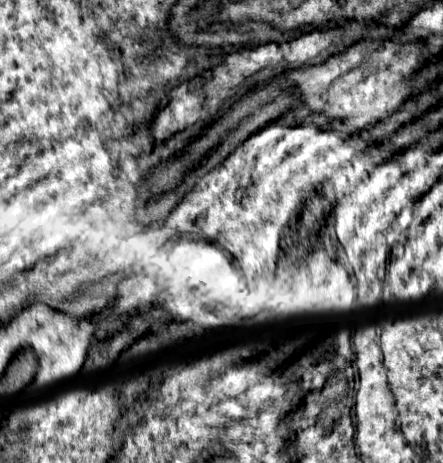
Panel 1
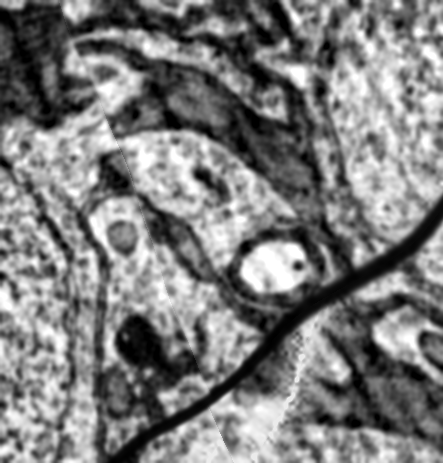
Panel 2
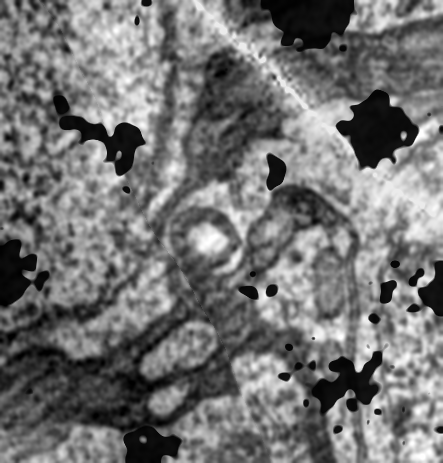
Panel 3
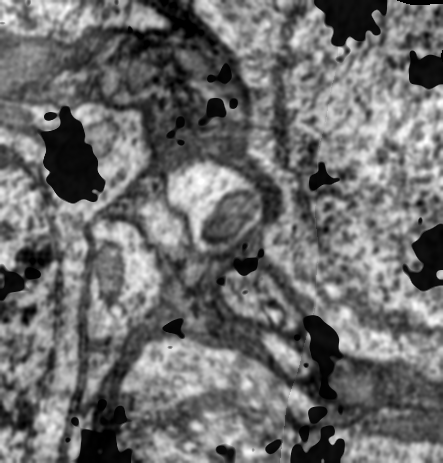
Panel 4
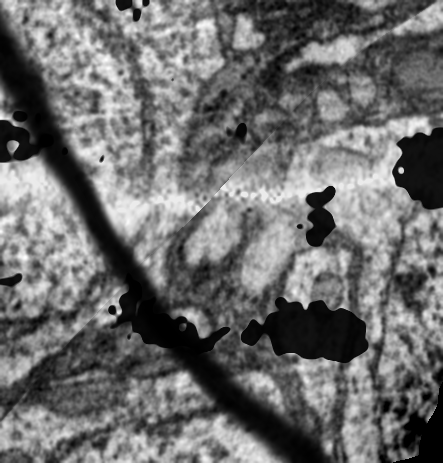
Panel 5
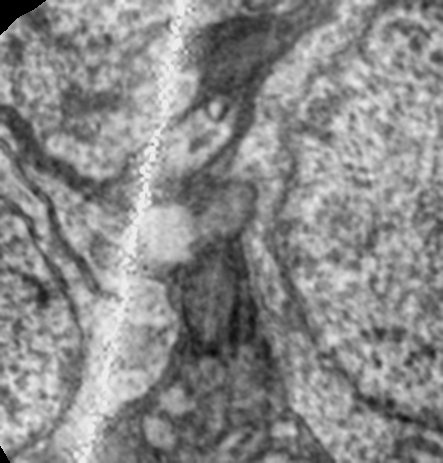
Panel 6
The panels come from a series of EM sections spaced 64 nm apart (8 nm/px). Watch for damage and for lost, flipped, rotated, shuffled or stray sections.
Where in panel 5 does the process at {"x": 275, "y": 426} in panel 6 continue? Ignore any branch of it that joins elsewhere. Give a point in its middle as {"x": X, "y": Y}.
{"x": 248, "y": 38}

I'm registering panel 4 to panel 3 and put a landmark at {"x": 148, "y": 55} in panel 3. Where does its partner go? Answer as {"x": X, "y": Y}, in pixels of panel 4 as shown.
{"x": 310, "y": 60}

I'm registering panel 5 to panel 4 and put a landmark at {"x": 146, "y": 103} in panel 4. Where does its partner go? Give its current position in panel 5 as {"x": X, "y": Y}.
{"x": 282, "y": 133}

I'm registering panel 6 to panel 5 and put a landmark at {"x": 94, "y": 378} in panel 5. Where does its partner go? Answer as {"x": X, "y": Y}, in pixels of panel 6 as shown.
{"x": 286, "y": 0}

